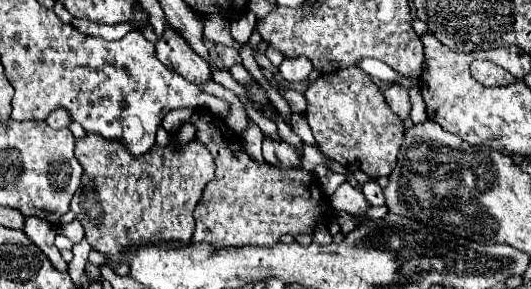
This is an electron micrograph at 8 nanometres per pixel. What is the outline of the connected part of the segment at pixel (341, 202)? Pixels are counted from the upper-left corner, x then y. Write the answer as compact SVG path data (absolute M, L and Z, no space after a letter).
M342 183L334 191L334 195L330 197L330 205L332 205L332 209L346 211L356 219L362 219L366 215L366 211L370 209L370 203L366 201L364 193L356 187L352 187L350 183Z

